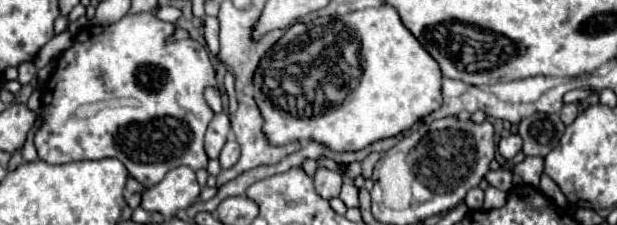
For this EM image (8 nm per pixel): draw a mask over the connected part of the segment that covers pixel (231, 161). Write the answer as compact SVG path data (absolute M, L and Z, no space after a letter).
M233 135L227 139L221 155L219 155L219 161L221 161L221 169L229 169L237 163L239 159L239 143L233 139Z

